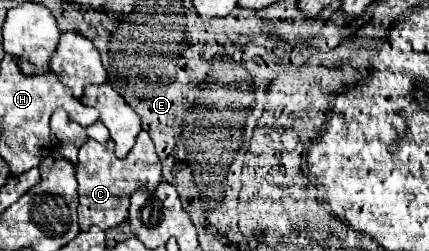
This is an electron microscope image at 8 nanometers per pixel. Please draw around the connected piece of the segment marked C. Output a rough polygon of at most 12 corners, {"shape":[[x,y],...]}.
{"shape":[[142,130],[124,160],[112,140],[78,152],[80,230],[126,222],[130,194],[156,190],[160,158]]}

